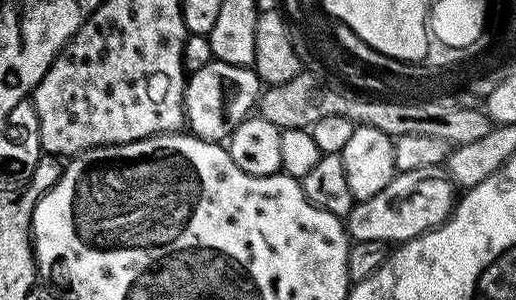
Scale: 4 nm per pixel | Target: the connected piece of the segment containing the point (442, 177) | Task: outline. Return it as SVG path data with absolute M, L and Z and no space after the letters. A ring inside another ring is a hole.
M436 166L416 168L416 172L395 173L393 180L380 188L376 196L363 202L355 201L344 225L355 243L401 244L442 225L454 213L455 205L456 187L445 169Z

